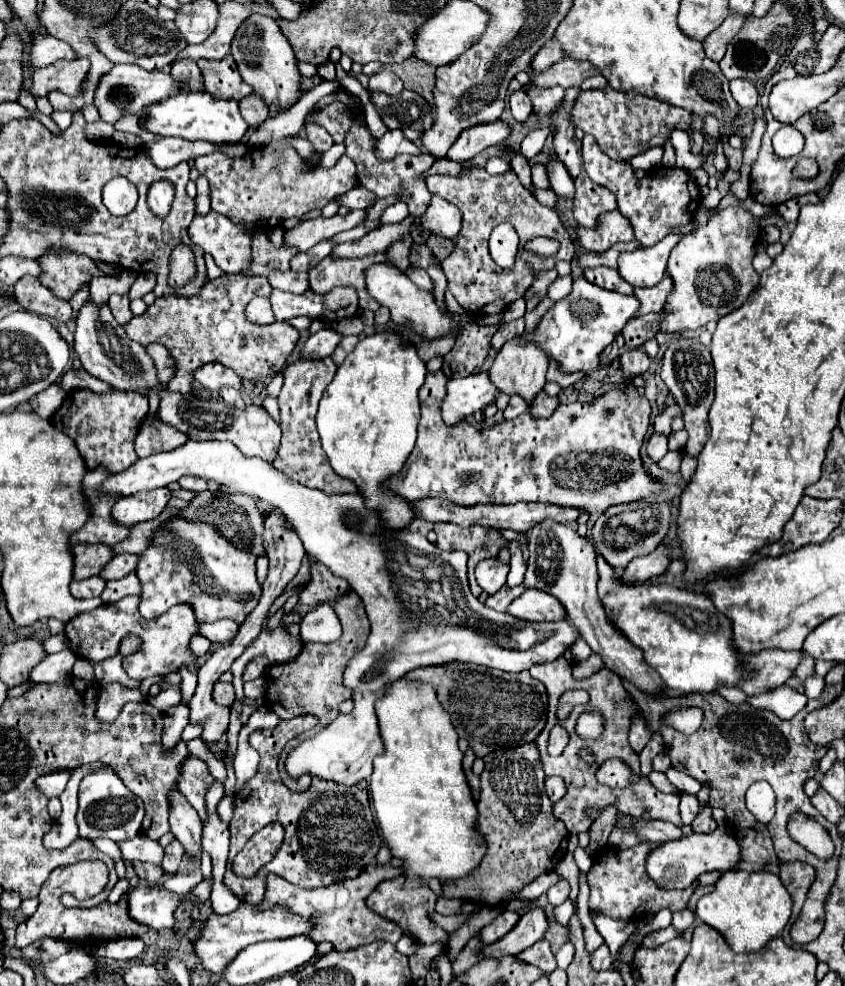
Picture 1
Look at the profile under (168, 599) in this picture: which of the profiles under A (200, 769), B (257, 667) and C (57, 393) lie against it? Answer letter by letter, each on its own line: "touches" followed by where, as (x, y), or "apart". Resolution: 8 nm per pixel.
A: apart
B: apart
C: apart

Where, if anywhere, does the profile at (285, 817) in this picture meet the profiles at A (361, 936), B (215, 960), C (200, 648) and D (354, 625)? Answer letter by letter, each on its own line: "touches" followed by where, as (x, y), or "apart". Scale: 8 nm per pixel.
A: touches (312, 888)
B: touches (248, 903)
C: apart
D: touches (299, 715)

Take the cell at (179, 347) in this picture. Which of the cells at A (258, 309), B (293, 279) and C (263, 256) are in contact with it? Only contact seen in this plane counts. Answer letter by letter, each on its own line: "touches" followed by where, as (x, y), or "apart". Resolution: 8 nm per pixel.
A: touches (252, 322)
B: touches (269, 283)
C: touches (253, 276)

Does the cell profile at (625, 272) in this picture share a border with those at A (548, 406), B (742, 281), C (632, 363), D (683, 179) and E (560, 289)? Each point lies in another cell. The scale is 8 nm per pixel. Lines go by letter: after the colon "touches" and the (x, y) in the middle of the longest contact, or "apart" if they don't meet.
A: apart
B: touches (670, 252)
C: apart
D: touches (657, 243)
E: apart

